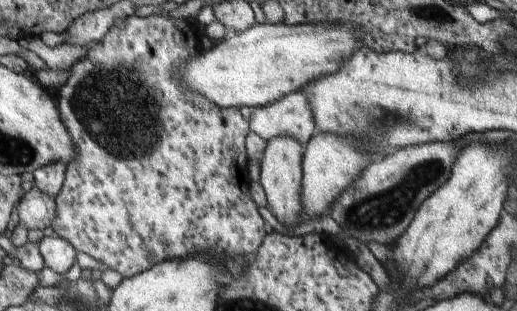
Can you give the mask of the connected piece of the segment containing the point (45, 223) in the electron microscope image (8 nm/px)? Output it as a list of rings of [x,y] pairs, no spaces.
[[[35,182],[32,188],[20,201],[18,207],[19,222],[27,226],[27,230],[39,228],[44,230],[52,224],[56,216],[55,197],[44,192]]]

